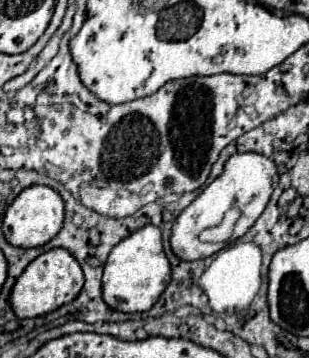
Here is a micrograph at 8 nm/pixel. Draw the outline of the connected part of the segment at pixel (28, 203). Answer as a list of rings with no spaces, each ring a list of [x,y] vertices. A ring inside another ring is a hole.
[[[32,185],[24,189],[14,203],[8,207],[6,217],[4,217],[4,235],[8,243],[14,247],[42,247],[46,245],[52,237],[58,235],[58,231],[64,225],[64,201],[58,191],[46,185]]]

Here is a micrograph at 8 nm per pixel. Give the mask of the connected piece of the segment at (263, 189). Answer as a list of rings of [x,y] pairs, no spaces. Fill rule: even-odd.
[[[236,153],[228,159],[228,163],[224,165],[224,173],[214,179],[174,221],[172,225],[172,237],[170,237],[170,245],[172,251],[178,259],[182,261],[196,261],[196,259],[206,259],[214,253],[218,253],[218,243],[202,243],[198,239],[200,231],[208,229],[208,227],[216,227],[220,225],[224,213],[232,207],[238,207],[242,211],[242,217],[238,219],[236,227],[234,227],[234,235],[228,243],[234,243],[236,239],[240,239],[254,223],[256,219],[262,215],[262,211],[266,209],[270,195],[274,191],[274,183],[278,179],[278,171],[274,161],[270,161],[268,157],[260,157],[258,153]]]

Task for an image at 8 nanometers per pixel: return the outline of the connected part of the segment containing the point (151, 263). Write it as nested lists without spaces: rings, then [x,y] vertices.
[[[146,225],[136,233],[128,235],[110,251],[102,277],[104,301],[108,303],[108,307],[122,313],[144,313],[152,309],[152,305],[164,293],[168,281],[170,281],[170,263],[164,255],[160,229],[156,225]]]

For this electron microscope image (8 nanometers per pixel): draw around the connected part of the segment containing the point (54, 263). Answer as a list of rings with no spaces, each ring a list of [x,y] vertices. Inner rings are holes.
[[[50,249],[48,253],[36,257],[28,265],[28,269],[16,279],[16,285],[12,289],[12,309],[18,319],[42,317],[74,301],[82,291],[82,285],[84,285],[84,275],[78,261],[66,249]]]

